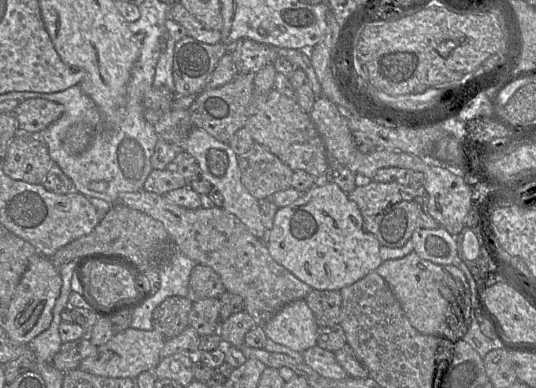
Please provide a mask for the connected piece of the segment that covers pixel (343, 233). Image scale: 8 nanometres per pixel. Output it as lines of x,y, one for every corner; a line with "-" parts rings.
333,182
315,184
290,205
278,208
273,227
267,230
267,248
272,258
316,290
341,290
375,271
383,262
380,247
378,239
364,229
358,205

